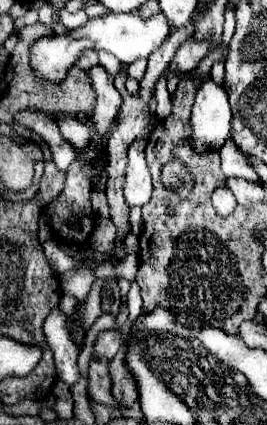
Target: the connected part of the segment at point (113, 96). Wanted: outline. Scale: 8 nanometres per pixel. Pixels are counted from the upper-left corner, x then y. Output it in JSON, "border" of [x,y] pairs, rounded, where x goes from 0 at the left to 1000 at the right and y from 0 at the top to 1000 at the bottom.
{"border":[[[352,155],[330,174],[337,174],[345,202],[360,212],[360,254],[345,264],[345,292],[352,292],[360,311],[375,320],[390,320],[449,259],[457,226],[427,207],[427,184],[382,155]]]}

